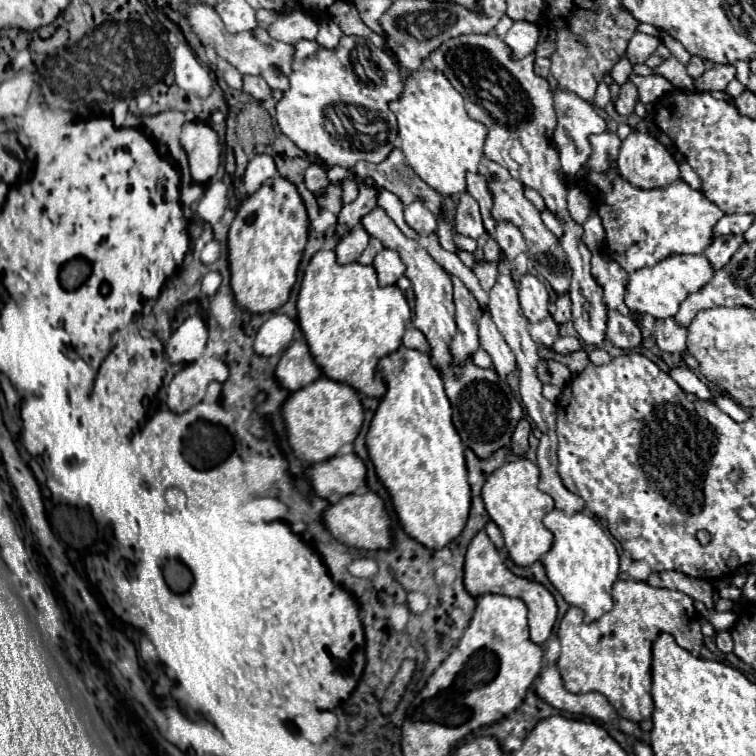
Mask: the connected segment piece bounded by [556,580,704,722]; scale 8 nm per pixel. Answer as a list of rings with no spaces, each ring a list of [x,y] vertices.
[[[616,580],[612,600],[614,608],[592,624],[584,622],[580,608],[572,606],[564,614],[558,626],[560,658],[556,664],[568,692],[600,692],[622,718],[642,722],[648,720],[654,710],[650,696],[652,642],[658,634],[668,632],[684,650],[702,646],[700,616],[694,608],[694,600],[684,592],[654,588],[638,580]]]

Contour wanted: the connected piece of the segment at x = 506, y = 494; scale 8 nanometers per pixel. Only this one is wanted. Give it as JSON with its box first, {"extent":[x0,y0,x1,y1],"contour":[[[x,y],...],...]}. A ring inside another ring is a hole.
{"extent":[482,458,554,566],"contour":[[[518,458],[494,470],[482,486],[484,508],[502,530],[508,554],[518,566],[530,566],[538,562],[544,552],[552,548],[552,534],[544,528],[542,518],[554,510],[554,500],[546,492],[538,490],[538,480],[538,466],[526,458]]]}

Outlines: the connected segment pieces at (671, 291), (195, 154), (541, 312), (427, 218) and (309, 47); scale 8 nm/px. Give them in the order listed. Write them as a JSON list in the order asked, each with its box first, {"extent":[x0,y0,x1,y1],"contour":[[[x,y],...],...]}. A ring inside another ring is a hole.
[{"extent":[626,254,714,318],"contour":[[[704,254],[694,256],[668,256],[656,266],[642,268],[630,274],[626,284],[626,306],[640,314],[650,314],[654,318],[668,318],[678,312],[678,306],[688,298],[688,294],[698,292],[714,276],[714,268]]]},{"extent":[180,122,220,184],"contour":[[[186,122],[180,134],[180,144],[188,154],[194,182],[206,184],[220,164],[220,144],[216,132],[208,124]]]},{"extent":[518,274,548,322],"contour":[[[520,274],[518,278],[518,298],[520,298],[520,310],[530,322],[538,322],[548,312],[548,290],[546,286],[532,274]]]},{"extent":[404,204,436,236],"contour":[[[410,204],[404,208],[404,220],[406,224],[416,230],[420,236],[430,236],[436,232],[436,216],[424,208],[424,204]]]},{"extent":[292,40,320,66],"contour":[[[298,40],[296,44],[292,44],[292,48],[294,48],[294,66],[296,66],[304,58],[312,56],[320,48],[320,44],[316,40]]]}]

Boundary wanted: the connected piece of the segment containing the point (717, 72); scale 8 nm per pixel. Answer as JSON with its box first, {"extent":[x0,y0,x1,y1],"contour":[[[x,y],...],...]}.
{"extent":[694,64,736,92],"contour":[[[724,64],[724,66],[714,66],[710,70],[706,70],[700,78],[694,80],[696,90],[698,92],[710,92],[710,90],[724,90],[726,84],[734,78],[736,68],[732,64]]]}

